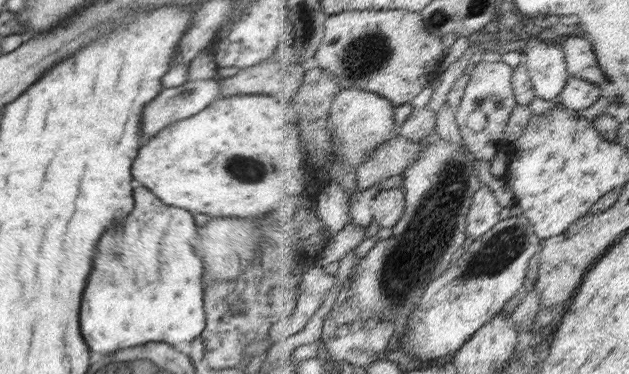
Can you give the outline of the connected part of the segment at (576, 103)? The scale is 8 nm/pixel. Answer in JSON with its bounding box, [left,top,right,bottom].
[558,76,601,111]

